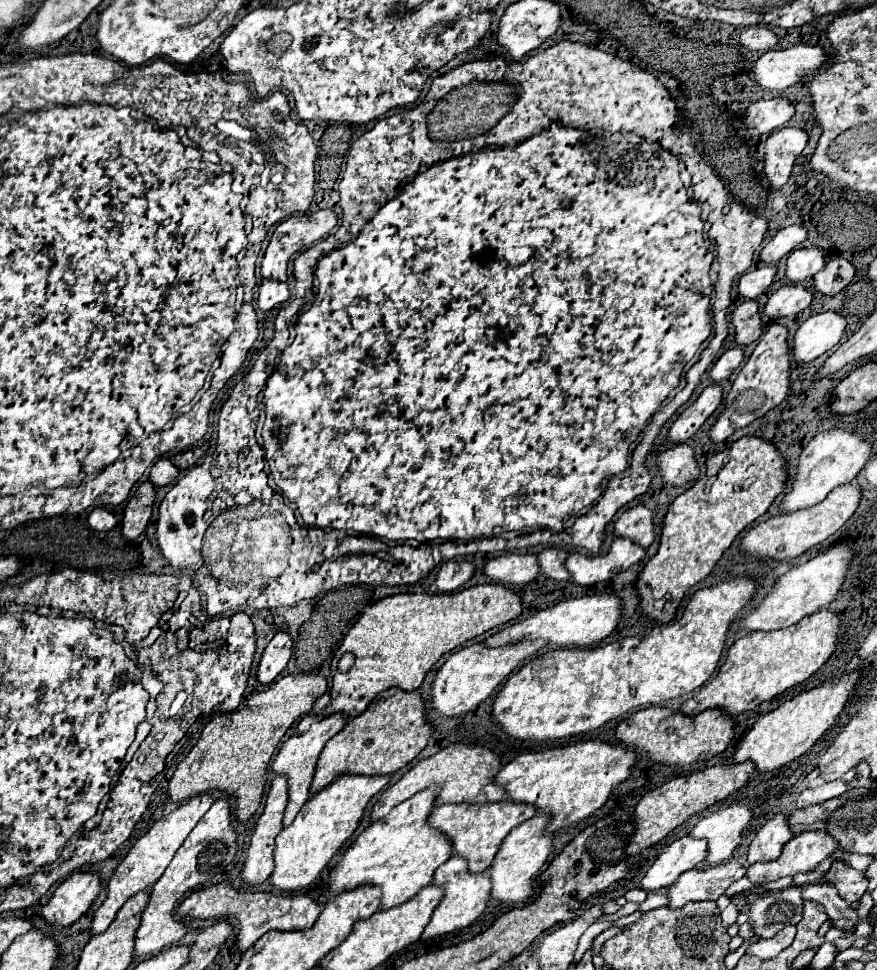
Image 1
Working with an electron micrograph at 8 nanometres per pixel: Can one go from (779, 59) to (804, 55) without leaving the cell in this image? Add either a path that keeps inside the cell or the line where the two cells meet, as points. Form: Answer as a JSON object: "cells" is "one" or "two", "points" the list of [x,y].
{"cells":"one","points":[[791,61]]}

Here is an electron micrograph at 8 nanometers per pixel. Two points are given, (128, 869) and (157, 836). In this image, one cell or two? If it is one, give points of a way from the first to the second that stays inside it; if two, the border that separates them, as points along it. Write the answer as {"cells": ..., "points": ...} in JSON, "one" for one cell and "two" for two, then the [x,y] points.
{"cells":"one","points":[[145,854]]}

